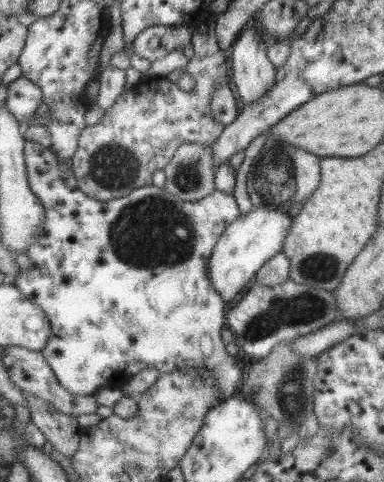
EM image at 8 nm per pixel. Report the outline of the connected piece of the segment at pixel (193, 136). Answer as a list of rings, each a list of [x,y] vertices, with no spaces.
[[[205,21],[193,28],[190,46],[187,49],[188,63],[184,68],[195,82],[191,90],[185,92],[165,76],[144,77],[133,87],[124,89],[115,99],[111,108],[106,109],[96,125],[85,127],[77,140],[77,147],[70,157],[70,168],[76,177],[76,186],[87,197],[95,201],[109,201],[131,193],[133,189],[151,184],[151,175],[163,169],[174,151],[181,144],[192,143],[201,147],[211,145],[222,131],[222,125],[211,119],[210,101],[216,87],[226,79],[227,65],[223,51],[218,47],[214,35],[214,21]]]

